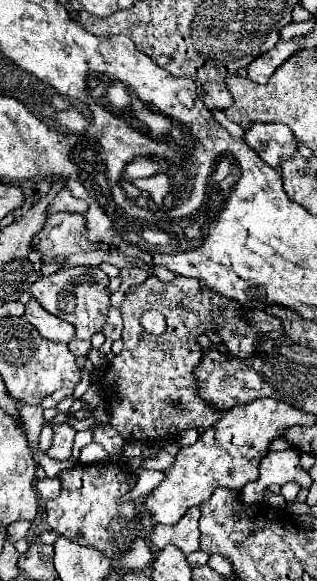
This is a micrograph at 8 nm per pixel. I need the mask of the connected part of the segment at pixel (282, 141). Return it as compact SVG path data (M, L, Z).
M253 123L243 133L243 139L249 143L251 149L259 153L265 163L275 169L279 169L281 161L291 157L291 151L295 149L291 129L281 123Z

